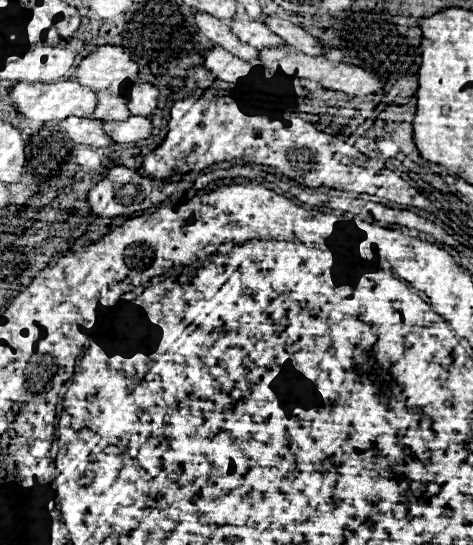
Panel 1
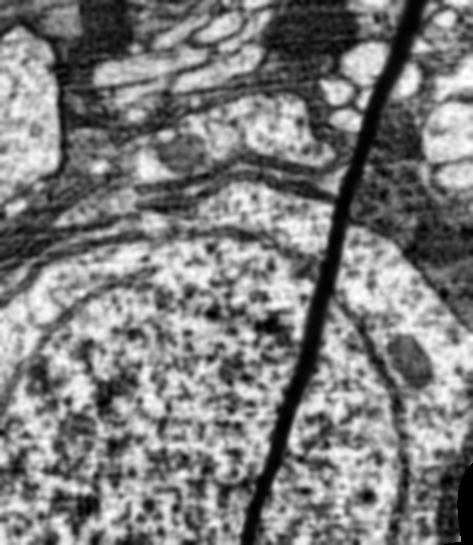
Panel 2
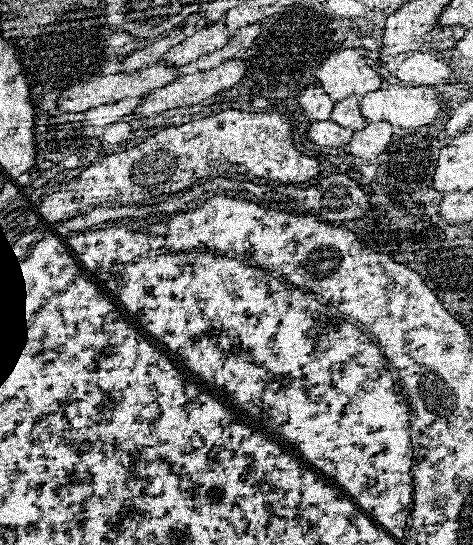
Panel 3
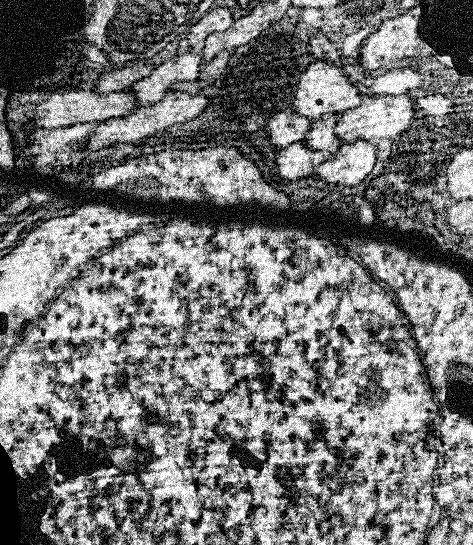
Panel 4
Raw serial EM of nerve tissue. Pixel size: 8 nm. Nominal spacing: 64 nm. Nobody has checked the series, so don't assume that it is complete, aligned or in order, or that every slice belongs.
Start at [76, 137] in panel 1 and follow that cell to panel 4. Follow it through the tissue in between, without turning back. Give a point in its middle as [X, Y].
[354, 164]

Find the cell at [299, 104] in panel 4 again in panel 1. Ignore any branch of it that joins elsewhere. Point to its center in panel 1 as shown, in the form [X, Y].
[110, 68]

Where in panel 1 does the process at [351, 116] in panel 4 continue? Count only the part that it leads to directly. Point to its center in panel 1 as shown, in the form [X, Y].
[51, 102]

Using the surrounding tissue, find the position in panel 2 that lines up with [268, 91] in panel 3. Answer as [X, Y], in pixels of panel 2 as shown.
[279, 78]

